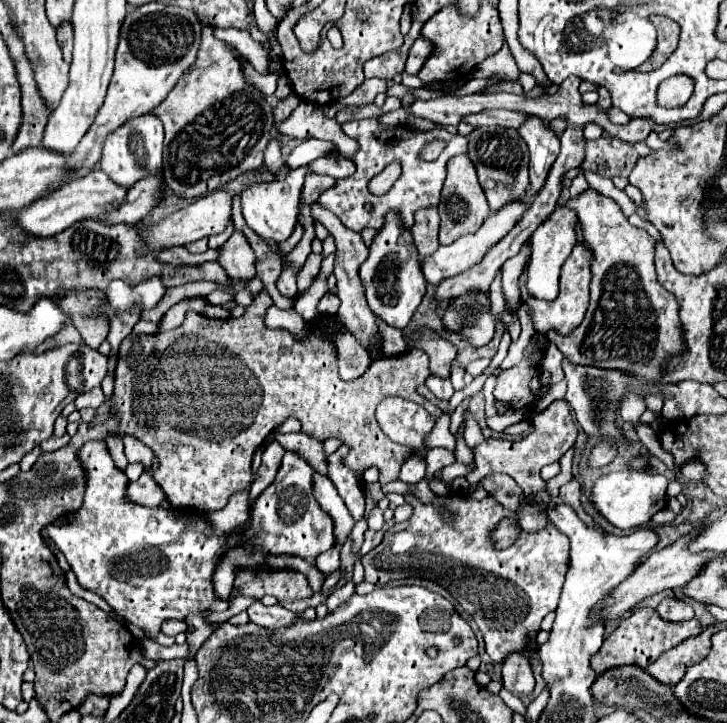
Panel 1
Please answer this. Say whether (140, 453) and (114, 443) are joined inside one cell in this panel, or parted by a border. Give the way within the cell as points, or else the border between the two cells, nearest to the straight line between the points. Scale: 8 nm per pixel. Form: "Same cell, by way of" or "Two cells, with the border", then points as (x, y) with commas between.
Two cells, with the border (122, 438), (123, 443), (125, 445), (125, 455), (127, 456), (127, 459), (129, 460), (130, 464)

